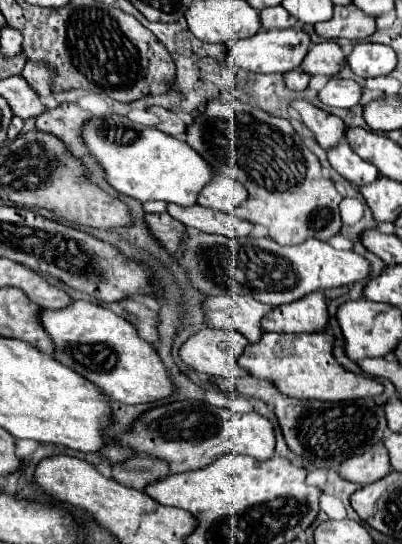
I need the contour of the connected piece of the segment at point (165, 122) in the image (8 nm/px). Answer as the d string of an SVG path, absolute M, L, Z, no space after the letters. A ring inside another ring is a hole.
M159 106L149 108L149 112L155 112L155 114L159 116L159 120L161 120L159 128L161 128L163 132L167 132L167 134L171 134L171 136L175 136L175 138L185 138L187 122L181 120L177 114L173 114L173 112L165 110L165 108L159 108Z

